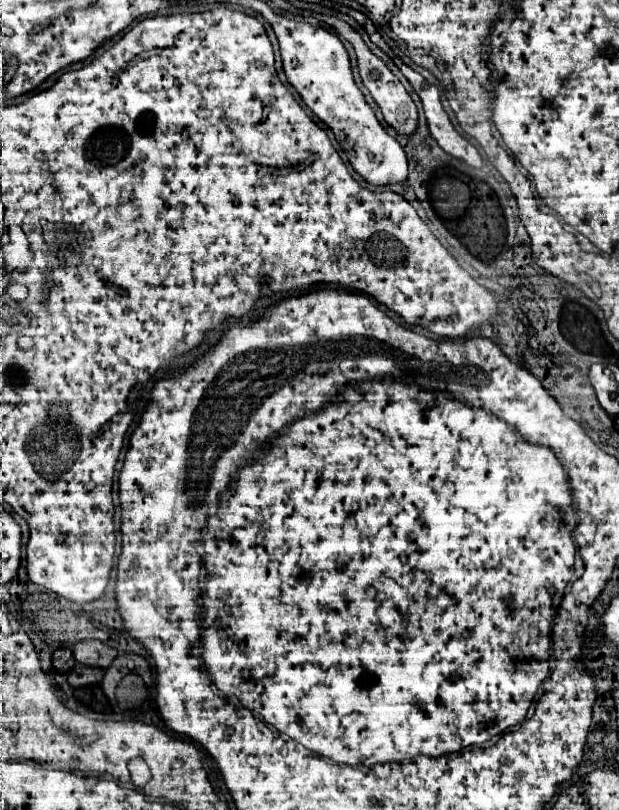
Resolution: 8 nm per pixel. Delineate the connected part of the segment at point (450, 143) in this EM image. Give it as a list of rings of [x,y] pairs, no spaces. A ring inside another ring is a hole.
[[[375,32],[375,34],[371,34],[371,40],[373,40],[373,44],[377,44],[383,52],[387,52],[391,58],[393,58],[393,62],[395,62],[395,66],[403,72],[403,76],[411,82],[411,86],[415,88],[415,92],[419,94],[419,98],[421,98],[421,102],[423,102],[423,112],[425,112],[425,118],[427,118],[427,126],[429,126],[429,132],[431,132],[431,136],[435,138],[435,142],[449,154],[449,156],[453,156],[453,158],[457,158],[457,160],[461,160],[461,162],[465,162],[467,166],[471,166],[471,168],[481,168],[483,166],[483,160],[481,160],[481,156],[479,156],[479,152],[477,152],[477,148],[469,142],[469,140],[465,140],[455,128],[453,128],[453,124],[451,124],[451,120],[449,120],[449,116],[447,116],[447,112],[443,110],[443,106],[441,106],[441,100],[439,100],[439,90],[433,86],[433,84],[427,84],[425,82],[425,78],[419,74],[419,72],[415,72],[413,68],[409,68],[409,66],[405,66],[395,54],[391,54],[391,48],[381,40],[381,36]]]

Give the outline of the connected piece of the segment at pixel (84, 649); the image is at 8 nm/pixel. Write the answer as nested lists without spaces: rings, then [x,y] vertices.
[[[83,640],[73,646],[75,660],[85,664],[85,666],[97,666],[97,668],[107,668],[113,658],[117,656],[117,650],[105,646],[99,640]]]

